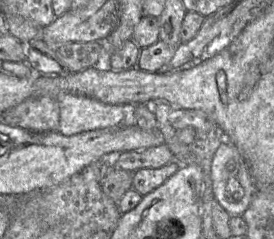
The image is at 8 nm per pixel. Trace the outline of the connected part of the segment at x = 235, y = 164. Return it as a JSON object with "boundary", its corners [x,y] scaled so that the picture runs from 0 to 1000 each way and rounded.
{"boundary":[[[814,561],[814,594],[788,628],[766,707],[774,795],[785,837],[843,904],[883,904],[909,866],[927,803],[931,770],[872,628],[839,598]]]}

